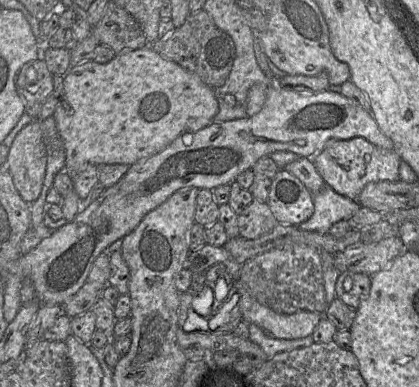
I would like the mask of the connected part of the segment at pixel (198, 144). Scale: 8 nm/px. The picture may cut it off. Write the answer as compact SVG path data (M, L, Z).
M255 32L254 52L259 67L269 77L267 99L260 112L242 119L212 123L195 133L185 133L182 138L177 137L161 152L129 166L124 176L116 184L106 188L96 200L83 202L81 210L71 222L52 230L51 234L34 249L20 256L19 263L24 278L31 279L36 299L41 304L62 305L67 301L87 281L95 259L109 245L131 233L150 211L181 189L189 187L214 189L221 185L229 185L235 181L239 173L251 169L261 157L270 156L276 151L290 151L300 157L313 157L330 139L362 137L381 148L394 149L392 140L380 130L372 113L341 93L324 91L317 94L301 94L283 88L279 79L273 76L268 64L268 56Z

